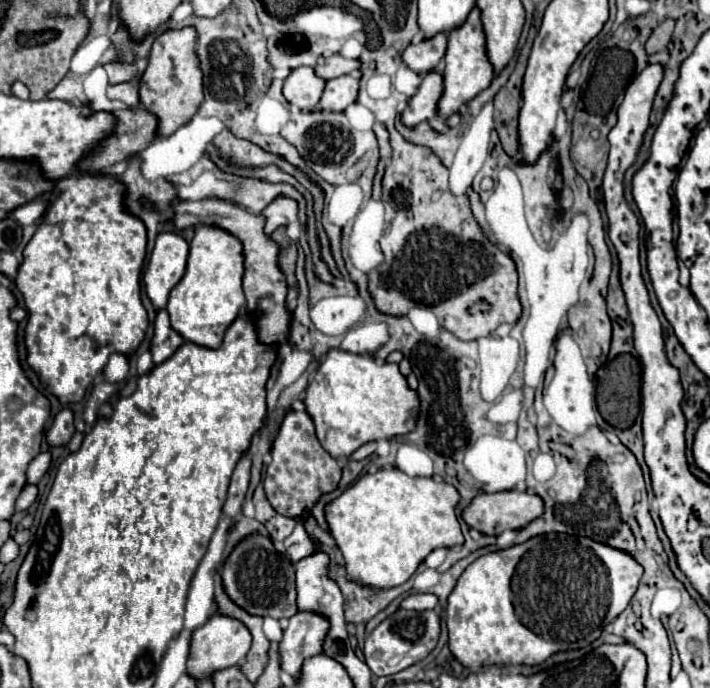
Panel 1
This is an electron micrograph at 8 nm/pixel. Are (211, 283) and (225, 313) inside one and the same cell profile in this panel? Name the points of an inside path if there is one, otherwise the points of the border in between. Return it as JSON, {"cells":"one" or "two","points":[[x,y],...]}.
{"cells":"one","points":[[220,298]]}

